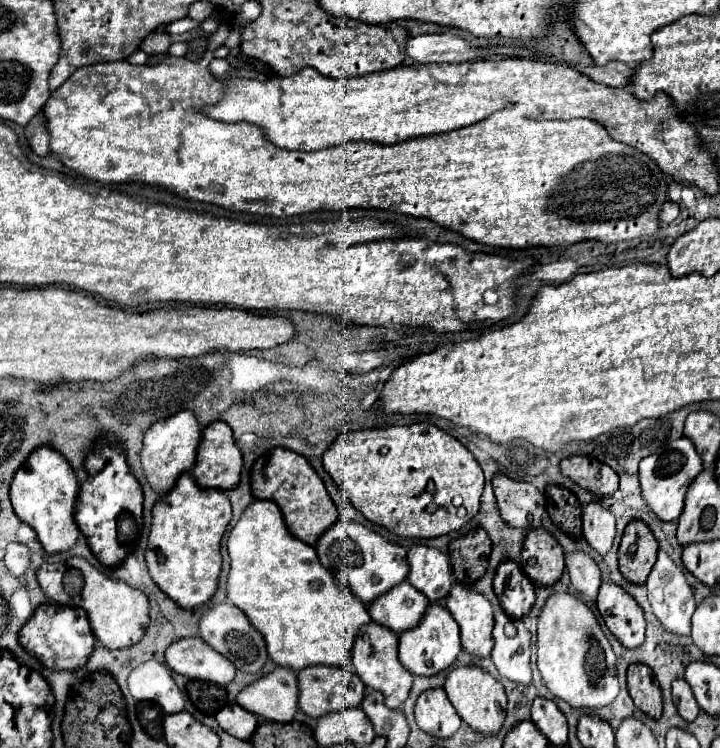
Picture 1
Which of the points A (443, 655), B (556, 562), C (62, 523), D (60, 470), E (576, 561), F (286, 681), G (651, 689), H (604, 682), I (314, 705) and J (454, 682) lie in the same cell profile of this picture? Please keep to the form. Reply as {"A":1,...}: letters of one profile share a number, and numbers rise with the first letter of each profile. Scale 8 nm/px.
{"A":1,"B":2,"C":3,"D":3,"E":4,"F":5,"G":6,"H":7,"I":8,"J":9}

